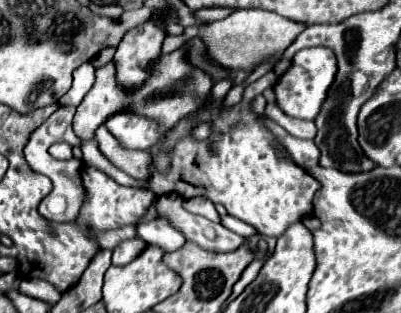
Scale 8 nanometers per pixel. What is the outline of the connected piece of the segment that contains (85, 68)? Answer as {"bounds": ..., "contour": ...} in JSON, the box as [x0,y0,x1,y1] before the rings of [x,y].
{"bounds":[61,62,95,106],"contour":[[[85,62],[81,64],[75,74],[73,74],[73,86],[69,88],[69,92],[61,98],[61,104],[73,104],[73,106],[79,106],[83,96],[91,90],[93,86],[93,80],[95,80],[95,68],[91,62]]]}

